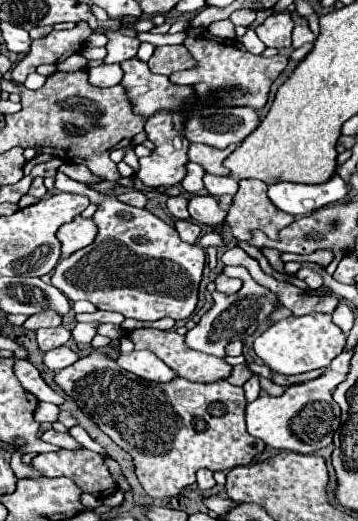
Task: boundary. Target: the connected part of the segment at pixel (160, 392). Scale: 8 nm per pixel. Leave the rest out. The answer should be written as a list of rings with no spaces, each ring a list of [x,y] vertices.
[[[93,350],[89,356],[59,370],[55,382],[81,406],[81,410],[123,450],[133,456],[135,474],[145,492],[153,498],[177,496],[185,486],[195,484],[195,472],[199,468],[231,470],[235,466],[249,464],[257,454],[265,450],[265,442],[247,434],[245,428],[245,392],[229,382],[191,382],[185,378],[173,378],[171,382],[147,382],[121,370],[107,352]]]

